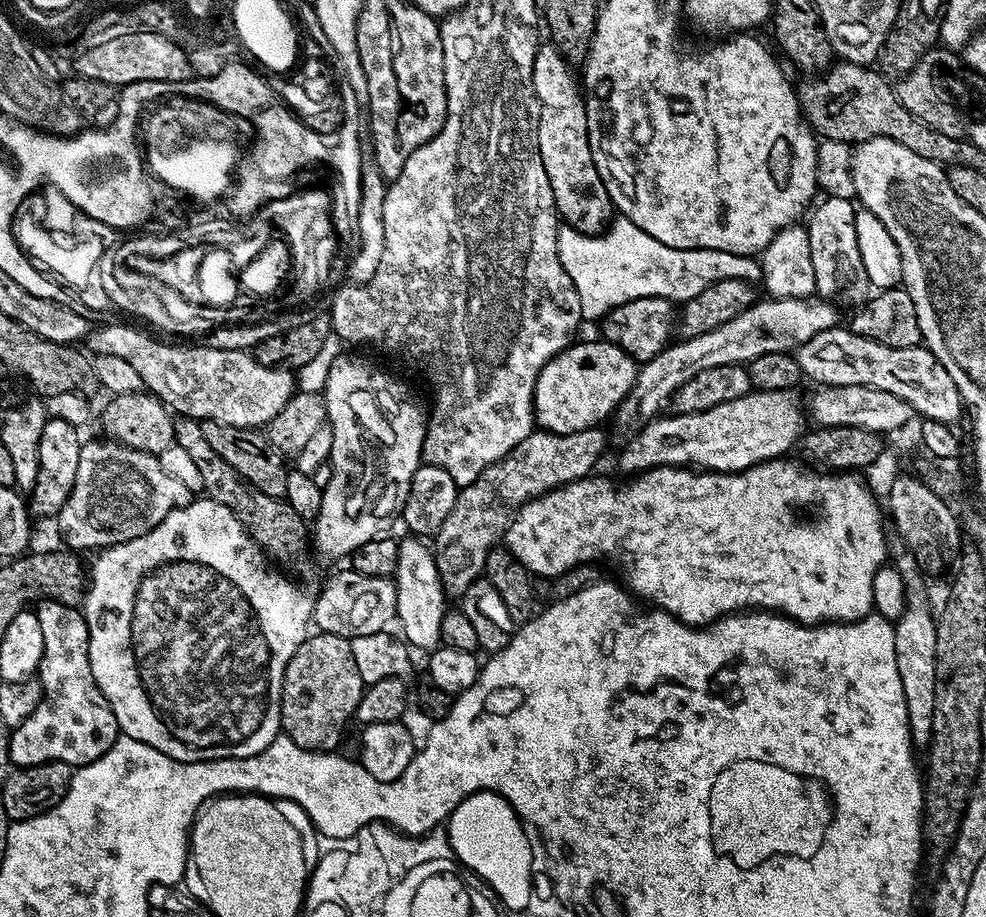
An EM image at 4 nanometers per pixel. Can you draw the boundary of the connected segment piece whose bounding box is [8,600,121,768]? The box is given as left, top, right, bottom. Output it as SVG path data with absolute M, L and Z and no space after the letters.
M41 600L34 608L38 622L42 622L42 658L38 679L44 697L38 710L8 737L8 758L17 768L34 766L51 760L61 760L73 766L92 764L121 735L114 710L97 686L90 670L88 657L88 627L79 607L60 600Z

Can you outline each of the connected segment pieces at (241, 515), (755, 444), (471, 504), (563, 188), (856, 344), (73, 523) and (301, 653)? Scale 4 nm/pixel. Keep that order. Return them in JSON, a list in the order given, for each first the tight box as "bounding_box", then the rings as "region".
[{"bounding_box":[175,418,310,562],"region":[[[191,418],[177,419],[175,444],[182,446],[182,450],[186,450],[186,454],[190,454],[190,458],[194,458],[194,462],[198,465],[198,470],[202,474],[203,495],[205,497],[214,498],[222,506],[226,506],[233,512],[241,526],[251,534],[253,540],[264,549],[265,553],[271,554],[273,557],[276,555],[278,559],[286,560],[286,562],[296,562],[295,550],[299,547],[307,547],[310,528],[304,519],[290,507],[287,500],[270,494],[262,494],[257,488],[252,487],[248,481],[243,480],[234,470],[234,466],[230,466],[226,462],[226,458],[222,458],[222,454],[218,454],[218,450],[214,450],[214,446],[210,446],[210,442],[206,442],[206,434],[202,434],[201,421]]]},{"bounding_box":[619,390,806,474],"region":[[[753,390],[742,398],[710,406],[701,412],[681,412],[649,420],[631,441],[619,449],[620,468],[628,474],[649,468],[691,466],[709,472],[741,472],[765,460],[787,457],[806,432],[804,416],[788,392]]]},{"bounding_box":[434,426,606,597],"region":[[[597,426],[574,434],[554,434],[533,430],[522,442],[518,442],[518,446],[514,446],[514,450],[507,452],[501,460],[494,462],[486,470],[482,470],[482,474],[478,474],[474,482],[457,491],[454,510],[450,510],[446,522],[442,522],[434,537],[436,569],[440,575],[441,585],[444,587],[445,597],[463,596],[464,591],[475,580],[484,576],[486,558],[492,553],[493,548],[503,541],[505,532],[516,516],[516,511],[523,504],[529,504],[534,498],[545,496],[547,492],[553,492],[555,488],[560,488],[564,484],[582,480],[595,469],[592,467],[595,466],[596,459],[604,452],[604,438],[606,442],[606,432],[602,429],[603,427]]]},{"bounding_box":[534,42,614,236],"region":[[[550,42],[541,43],[534,54],[534,94],[538,98],[540,117],[538,118],[538,150],[542,154],[542,166],[546,166],[546,178],[550,178],[550,190],[554,194],[556,211],[559,219],[567,227],[578,230],[587,236],[601,235],[613,223],[614,209],[612,199],[594,166],[594,158],[590,154],[590,138],[586,122],[586,106],[582,95],[578,76],[573,65],[565,60]]]},{"bounding_box":[794,326,962,425],"region":[[[835,326],[814,334],[795,349],[794,355],[801,373],[813,380],[813,385],[837,388],[838,386],[870,386],[898,394],[923,419],[937,420],[955,425],[960,416],[962,401],[954,378],[946,374],[946,366],[938,362],[935,354],[926,347],[895,348],[882,346],[870,338],[854,334],[851,327]]]},{"bounding_box":[58,438,194,550],"region":[[[112,438],[92,440],[83,445],[78,458],[78,474],[70,490],[70,498],[62,506],[58,523],[69,549],[92,548],[103,550],[130,542],[130,538],[142,538],[166,514],[192,503],[194,494],[170,478],[162,470],[159,455],[127,448]]]},{"bounding_box":[280,631,366,752],"region":[[[317,631],[298,646],[284,671],[280,691],[280,727],[298,746],[311,752],[339,749],[344,727],[356,715],[366,685],[354,663],[352,642],[347,636]]]}]

